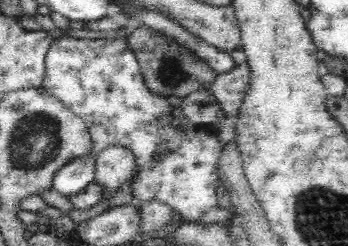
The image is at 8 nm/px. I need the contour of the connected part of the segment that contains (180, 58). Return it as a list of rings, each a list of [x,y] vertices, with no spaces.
[[[146,27],[136,28],[124,39],[138,61],[140,74],[148,90],[159,97],[167,98],[174,95],[182,99],[189,94],[206,91],[207,86],[216,78],[216,72],[194,53],[162,35],[152,33]]]

